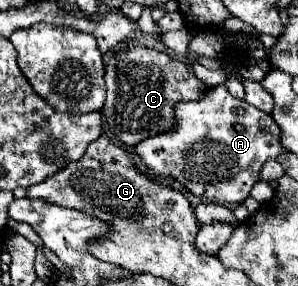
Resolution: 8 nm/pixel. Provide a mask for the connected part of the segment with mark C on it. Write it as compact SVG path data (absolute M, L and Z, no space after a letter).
M130 45L110 57L110 63L106 65L106 91L106 103L102 107L102 115L106 117L104 131L114 141L136 145L152 135L170 131L172 123L176 123L174 105L200 99L206 85L186 63L142 45Z

